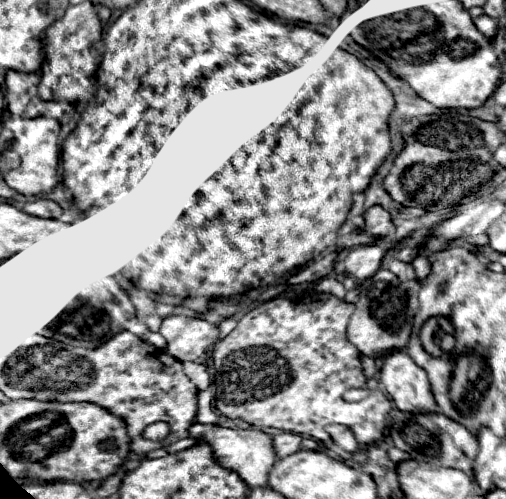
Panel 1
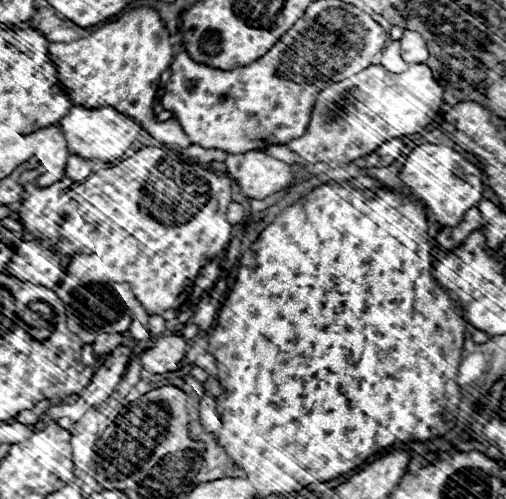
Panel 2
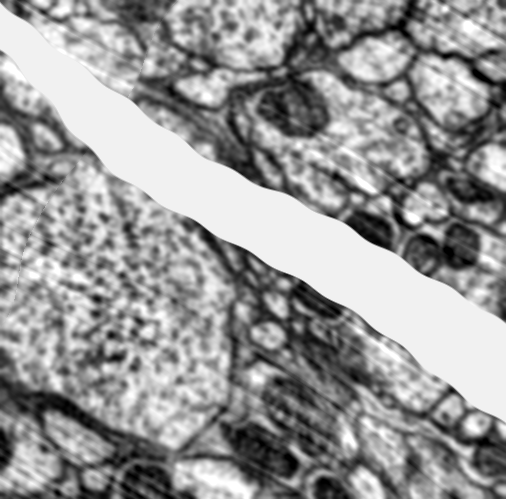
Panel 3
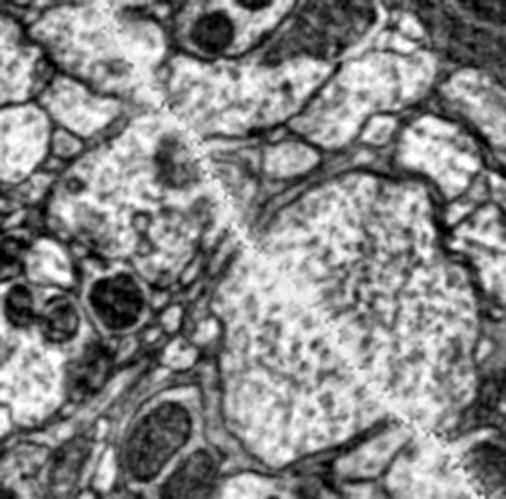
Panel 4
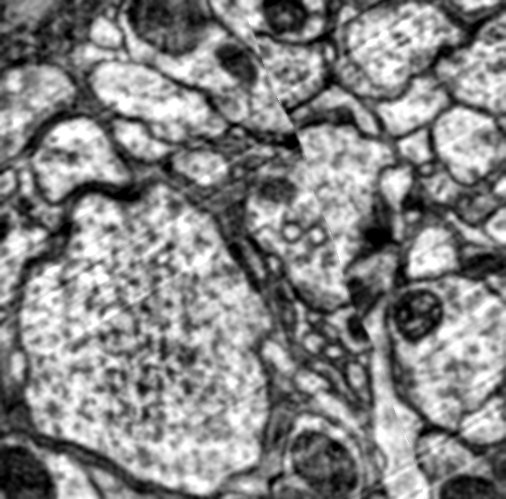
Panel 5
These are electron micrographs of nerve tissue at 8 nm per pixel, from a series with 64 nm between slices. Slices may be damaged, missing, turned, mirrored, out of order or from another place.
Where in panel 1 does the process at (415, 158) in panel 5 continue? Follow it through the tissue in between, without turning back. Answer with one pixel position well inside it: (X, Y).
(286, 443)

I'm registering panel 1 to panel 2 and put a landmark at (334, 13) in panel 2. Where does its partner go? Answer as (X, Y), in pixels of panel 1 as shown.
(10, 384)

